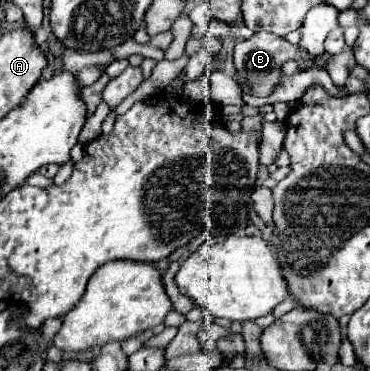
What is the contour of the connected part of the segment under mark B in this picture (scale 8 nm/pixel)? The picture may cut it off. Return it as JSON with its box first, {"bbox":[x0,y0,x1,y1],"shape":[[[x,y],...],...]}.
{"bbox":[234,31,298,97],"shape":[[[266,31],[254,33],[250,39],[236,43],[236,47],[234,47],[234,67],[236,67],[238,75],[248,79],[252,93],[258,97],[268,97],[278,87],[280,77],[282,77],[282,63],[288,59],[298,59],[296,47],[290,45],[284,37],[270,35]]]}

